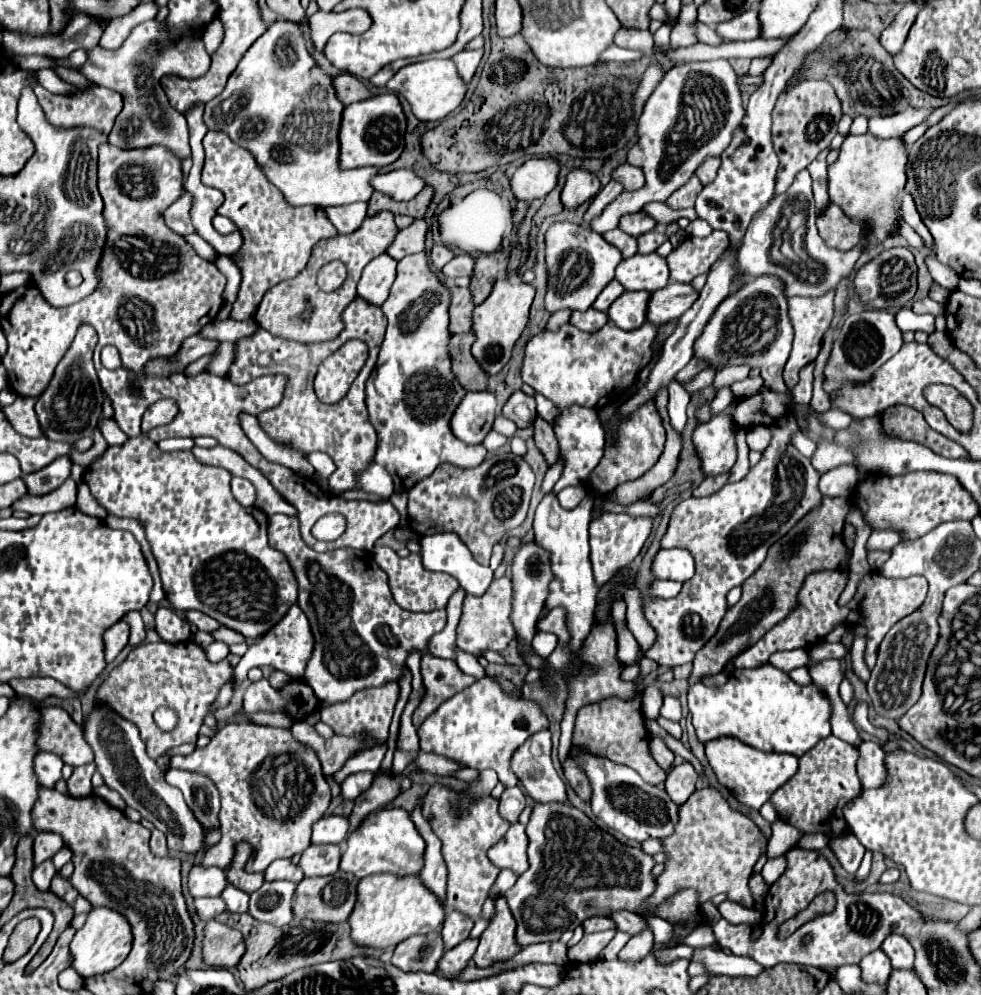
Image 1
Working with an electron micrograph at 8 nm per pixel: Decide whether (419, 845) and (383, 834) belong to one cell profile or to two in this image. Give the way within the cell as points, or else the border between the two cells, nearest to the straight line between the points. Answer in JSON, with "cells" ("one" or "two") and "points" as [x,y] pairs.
{"cells":"one","points":[[401,840]]}

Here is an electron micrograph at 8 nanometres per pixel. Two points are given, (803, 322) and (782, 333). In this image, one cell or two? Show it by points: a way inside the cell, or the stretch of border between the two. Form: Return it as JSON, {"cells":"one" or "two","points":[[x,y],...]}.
{"cells":"two","points":[[789,298],[788,309],[794,328],[794,338],[790,356],[783,370],[783,378],[784,383],[791,388]]}

